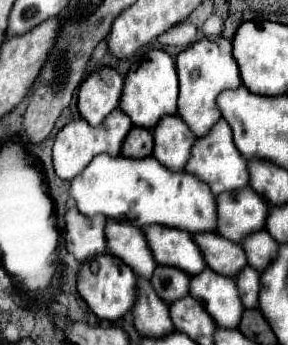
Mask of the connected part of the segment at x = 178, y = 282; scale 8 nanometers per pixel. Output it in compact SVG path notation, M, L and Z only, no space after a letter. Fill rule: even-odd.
M155 269L151 277L151 285L157 291L157 295L165 303L175 303L189 295L189 277L183 277L183 273L175 273L175 269Z

